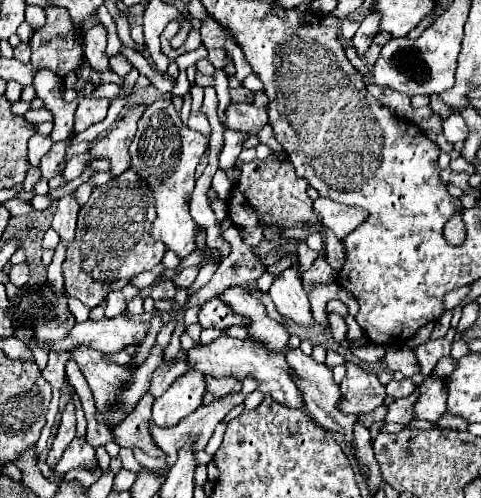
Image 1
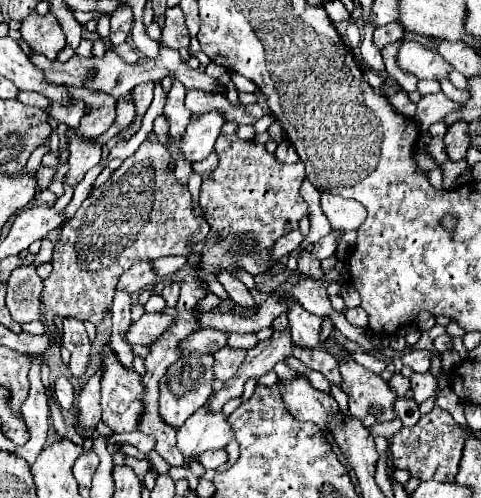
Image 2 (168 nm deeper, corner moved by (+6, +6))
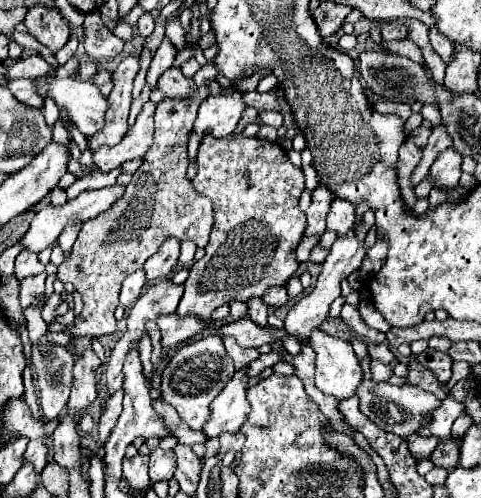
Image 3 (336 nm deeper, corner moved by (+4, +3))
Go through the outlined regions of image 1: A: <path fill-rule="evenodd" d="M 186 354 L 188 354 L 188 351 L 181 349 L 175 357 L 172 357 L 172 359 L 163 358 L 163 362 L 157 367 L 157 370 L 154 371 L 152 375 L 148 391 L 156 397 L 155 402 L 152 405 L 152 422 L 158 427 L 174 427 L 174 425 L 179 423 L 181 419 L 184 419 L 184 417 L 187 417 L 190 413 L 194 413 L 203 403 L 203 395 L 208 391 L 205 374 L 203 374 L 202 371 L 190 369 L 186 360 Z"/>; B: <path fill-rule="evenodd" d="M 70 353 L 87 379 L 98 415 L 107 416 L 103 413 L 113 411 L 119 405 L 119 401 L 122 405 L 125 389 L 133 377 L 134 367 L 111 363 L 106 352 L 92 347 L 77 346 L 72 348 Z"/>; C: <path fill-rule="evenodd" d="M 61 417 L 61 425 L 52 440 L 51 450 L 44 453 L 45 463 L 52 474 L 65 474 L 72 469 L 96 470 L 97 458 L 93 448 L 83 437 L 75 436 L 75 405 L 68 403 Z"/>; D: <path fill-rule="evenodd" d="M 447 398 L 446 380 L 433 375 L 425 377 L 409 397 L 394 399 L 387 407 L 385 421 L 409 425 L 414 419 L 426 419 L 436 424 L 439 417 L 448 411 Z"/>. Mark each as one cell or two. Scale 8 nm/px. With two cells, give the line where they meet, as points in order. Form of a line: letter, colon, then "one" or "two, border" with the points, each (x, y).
A: two, border (189, 369), (181, 374), (156, 398)
B: one
C: two, border (75, 437), (70, 441), (53, 470)
D: two, border (420, 386), (413, 406), (413, 414), (416, 418)

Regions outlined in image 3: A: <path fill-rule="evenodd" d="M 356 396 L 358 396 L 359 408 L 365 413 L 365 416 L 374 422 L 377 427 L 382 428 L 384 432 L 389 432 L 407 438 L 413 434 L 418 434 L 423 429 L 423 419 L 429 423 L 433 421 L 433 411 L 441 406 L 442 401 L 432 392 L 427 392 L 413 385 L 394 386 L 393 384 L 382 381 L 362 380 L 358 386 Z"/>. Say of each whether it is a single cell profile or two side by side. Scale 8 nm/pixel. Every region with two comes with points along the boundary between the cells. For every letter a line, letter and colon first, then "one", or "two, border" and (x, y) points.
A: one

